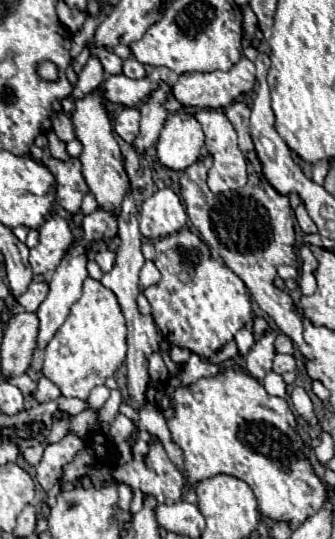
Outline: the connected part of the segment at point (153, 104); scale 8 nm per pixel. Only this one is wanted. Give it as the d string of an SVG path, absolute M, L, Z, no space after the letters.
M162 84L158 90L154 90L150 94L150 98L138 106L140 110L140 134L138 138L132 142L134 150L138 154L144 154L148 148L152 148L160 136L160 130L166 122L166 108L164 108L164 100L170 96L170 86Z

